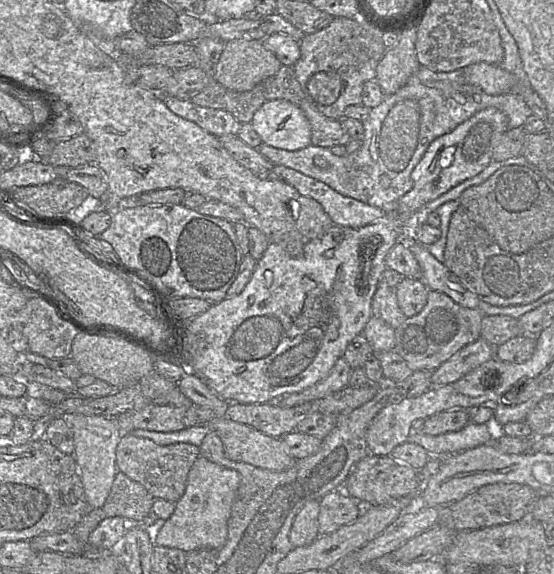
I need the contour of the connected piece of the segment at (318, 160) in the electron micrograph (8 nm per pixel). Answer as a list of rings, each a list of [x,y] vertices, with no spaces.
[[[424,66],[395,93],[385,96],[362,121],[364,127],[361,147],[351,154],[334,155],[330,148],[309,145],[288,151],[261,144],[256,149],[273,165],[287,168],[321,181],[343,196],[351,197],[385,212],[395,211],[399,199],[413,186],[411,173],[430,143],[449,133],[476,112],[494,107],[507,117],[507,128],[524,125],[532,115],[523,98],[516,93],[489,95],[470,84],[462,70],[432,71]]]

